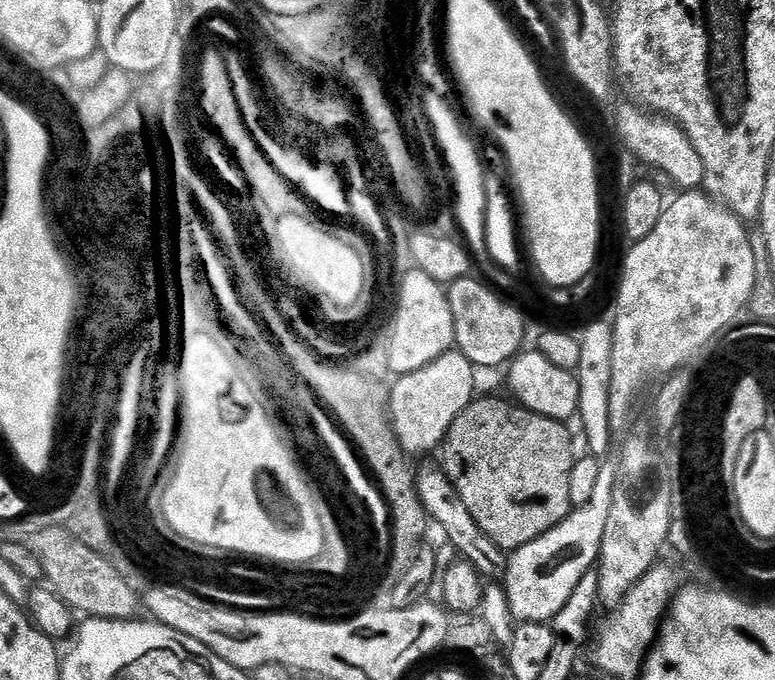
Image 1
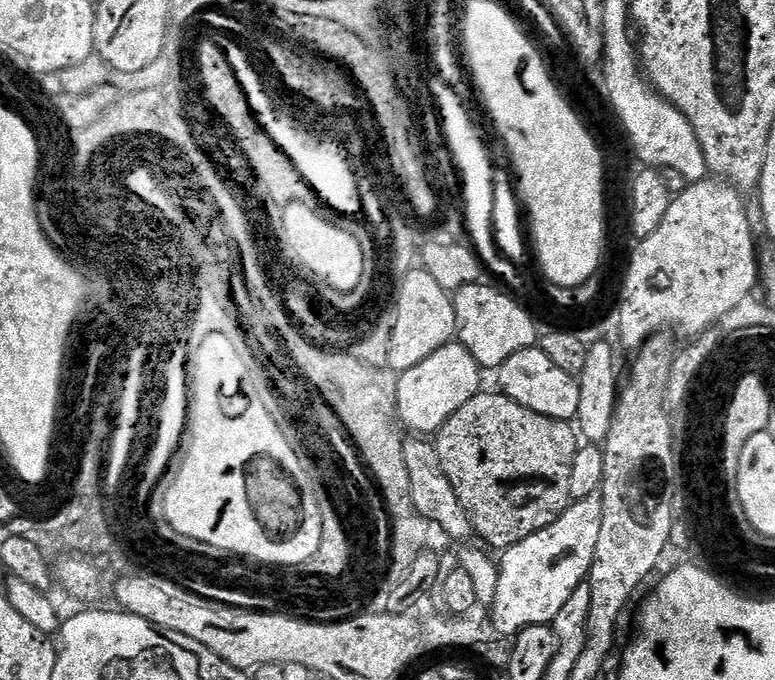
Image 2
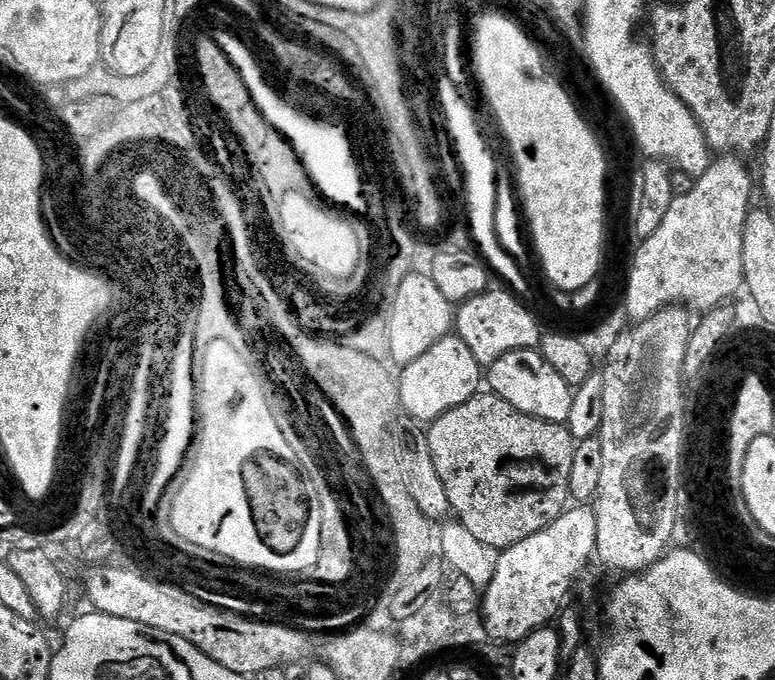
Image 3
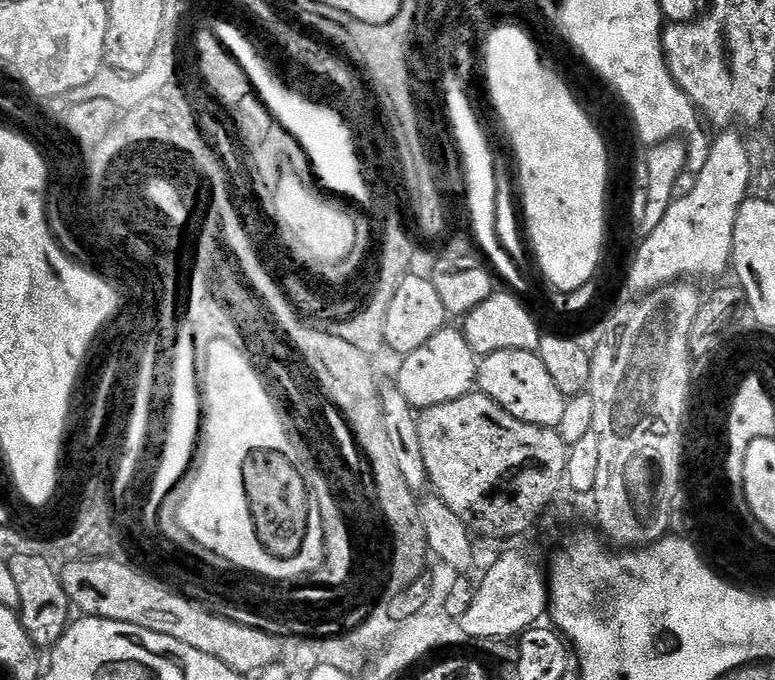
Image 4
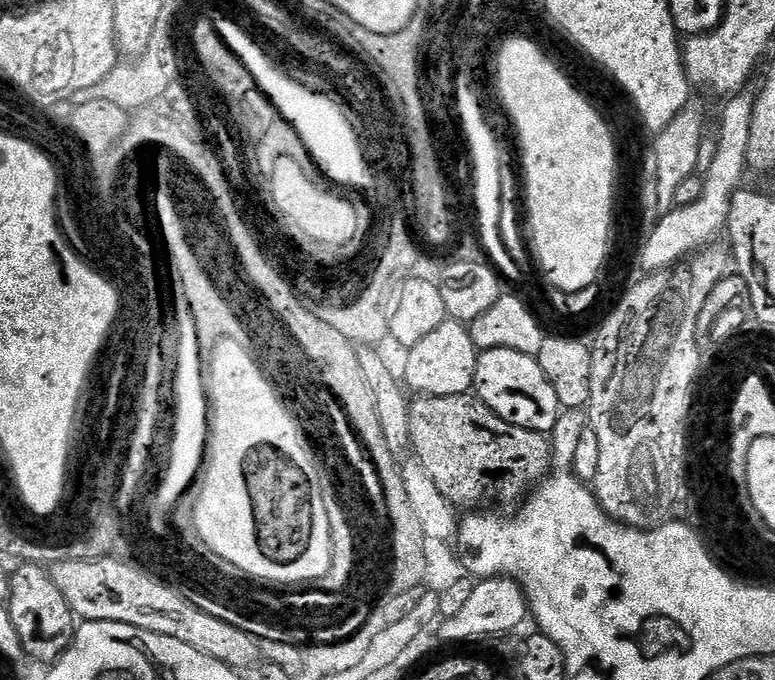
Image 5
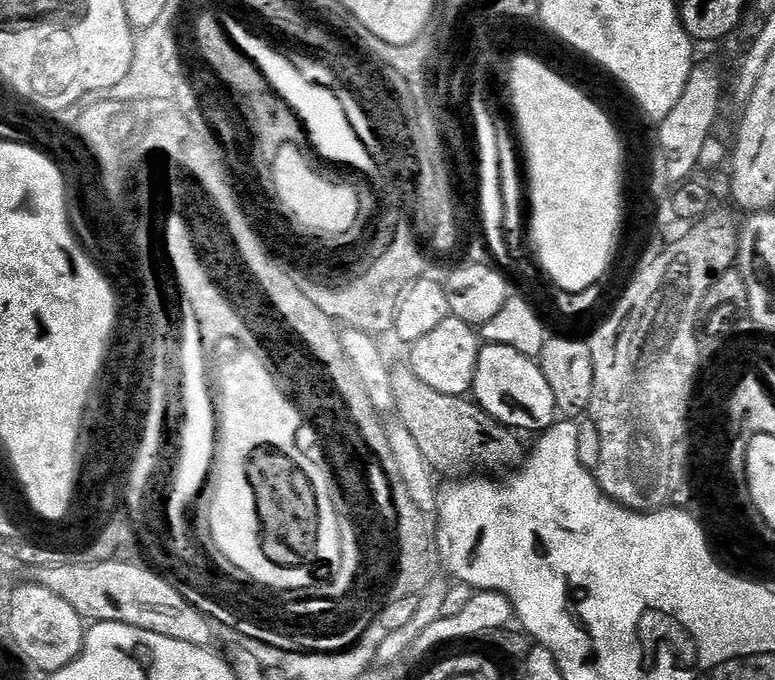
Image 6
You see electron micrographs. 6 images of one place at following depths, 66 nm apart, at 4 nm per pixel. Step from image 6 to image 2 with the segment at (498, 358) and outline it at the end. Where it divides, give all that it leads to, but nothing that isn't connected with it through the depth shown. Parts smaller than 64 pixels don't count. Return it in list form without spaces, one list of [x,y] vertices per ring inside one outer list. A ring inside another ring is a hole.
[[[539,346],[510,354],[510,358],[506,358],[504,365],[498,369],[498,376],[499,391],[518,402],[518,406],[526,406],[526,410],[534,410],[534,414],[546,414],[546,418],[569,422],[576,420],[580,381],[577,377],[566,374],[566,370],[561,370]]]

